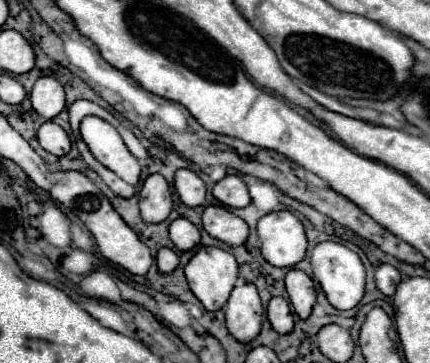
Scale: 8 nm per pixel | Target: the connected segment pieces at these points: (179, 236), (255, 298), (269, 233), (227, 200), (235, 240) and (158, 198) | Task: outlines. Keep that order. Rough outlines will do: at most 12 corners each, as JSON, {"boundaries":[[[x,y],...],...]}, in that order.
{"boundaries":[[[188,219],[170,223],[170,239],[180,251],[200,243],[200,231]],[[254,285],[234,287],[224,307],[236,341],[258,337],[264,309]],[[290,211],[258,221],[262,257],[294,267],[306,255],[304,227]],[[226,175],[214,185],[214,197],[226,207],[250,205],[246,183]],[[220,205],[204,209],[208,235],[232,247],[248,239],[248,225]],[[162,175],[140,189],[146,223],[162,223],[172,211],[172,193]]]}

